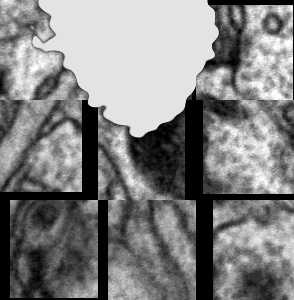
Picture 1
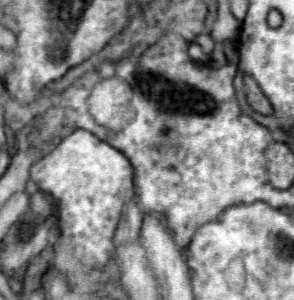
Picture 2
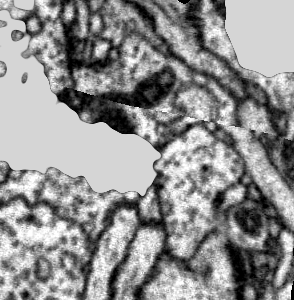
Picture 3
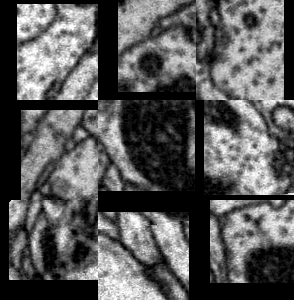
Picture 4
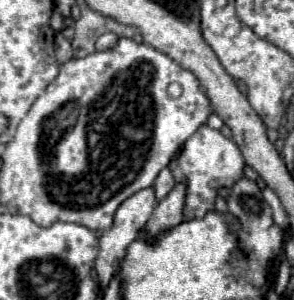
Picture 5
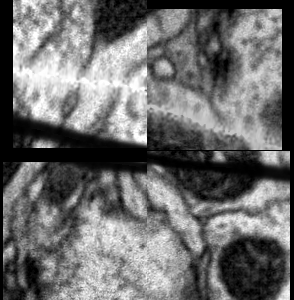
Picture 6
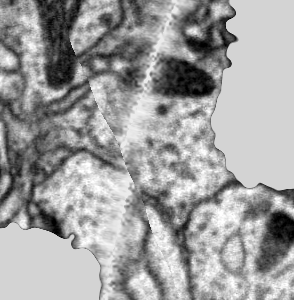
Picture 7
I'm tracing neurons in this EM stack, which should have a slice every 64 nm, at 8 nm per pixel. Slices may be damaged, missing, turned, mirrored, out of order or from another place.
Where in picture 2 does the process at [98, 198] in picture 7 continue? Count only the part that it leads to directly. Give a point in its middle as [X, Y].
[91, 181]

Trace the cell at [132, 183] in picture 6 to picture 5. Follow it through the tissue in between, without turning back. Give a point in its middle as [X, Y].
[168, 212]

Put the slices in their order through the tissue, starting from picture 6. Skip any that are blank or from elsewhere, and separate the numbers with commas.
6, 5, 4, 1, 3, 2, 7

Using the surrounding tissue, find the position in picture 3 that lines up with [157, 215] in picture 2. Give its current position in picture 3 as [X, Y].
[122, 210]

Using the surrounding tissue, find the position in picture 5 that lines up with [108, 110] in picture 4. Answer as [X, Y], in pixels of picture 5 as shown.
[169, 119]

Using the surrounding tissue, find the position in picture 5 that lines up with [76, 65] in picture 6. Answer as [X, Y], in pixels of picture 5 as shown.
[219, 46]

